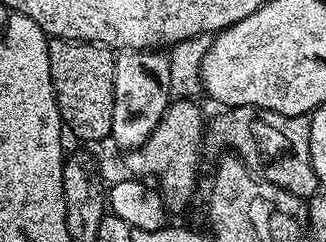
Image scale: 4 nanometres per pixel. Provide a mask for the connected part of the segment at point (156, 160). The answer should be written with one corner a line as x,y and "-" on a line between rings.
182,97
171,102
164,113
160,125
135,151
125,152
126,167
131,176
146,181
155,179
157,190
171,208
182,207
194,195
194,186
198,183
198,166
202,163
204,152
204,118
202,111
190,97

